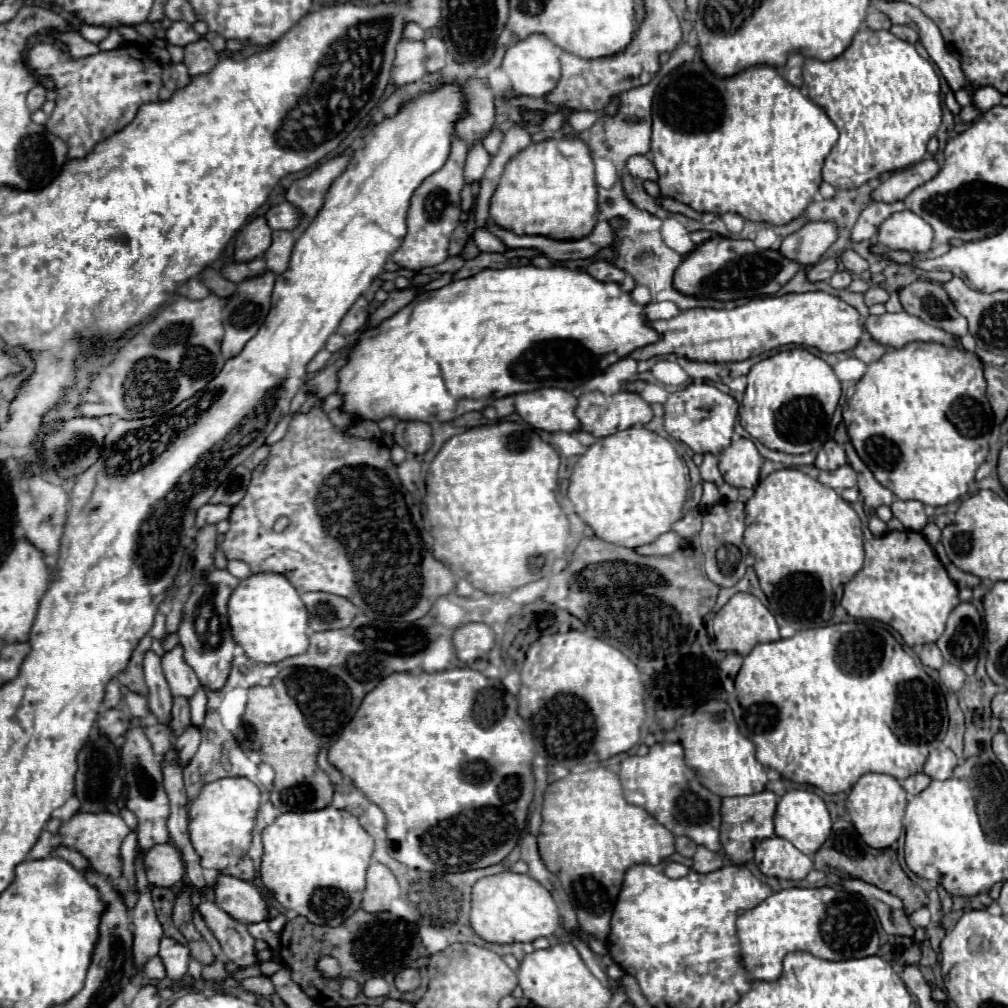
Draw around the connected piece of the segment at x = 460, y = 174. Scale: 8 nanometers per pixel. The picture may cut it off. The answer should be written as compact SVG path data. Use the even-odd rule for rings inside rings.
M454 136L452 140L452 148L450 148L450 156L446 160L446 164L430 174L412 194L410 198L410 208L408 208L408 216L406 216L406 236L402 246L394 252L392 260L400 266L400 268L408 268L408 270L420 270L420 268L432 268L442 264L448 258L448 244L450 244L450 236L454 232L454 228L458 226L460 220L460 190L464 186L464 162L466 162L466 154L468 154L468 144Z

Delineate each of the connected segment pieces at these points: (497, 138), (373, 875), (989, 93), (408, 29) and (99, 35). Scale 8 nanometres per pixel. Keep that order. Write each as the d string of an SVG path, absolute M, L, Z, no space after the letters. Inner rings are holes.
M494 126L494 128L484 136L484 140L482 140L484 148L486 148L492 156L498 152L500 142L502 142L502 130L500 130L500 128L496 128L496 126Z
M372 862L368 868L362 910L384 912L390 908L390 902L398 896L400 896L400 886L396 876L390 872L390 868L380 862Z
M986 86L984 90L974 90L972 102L976 104L976 108L980 112L984 112L984 110L988 110L988 106L1000 104L1000 98L1002 98L1002 94L996 94L996 90L992 90L990 86Z
M408 22L408 24L404 26L402 36L408 38L408 40L424 40L424 30L422 30L420 26L416 26L414 22Z
M82 24L80 26L80 36L82 38L86 38L86 40L90 40L90 42L102 42L106 36L108 36L108 28L104 28L104 26L88 26L88 24Z

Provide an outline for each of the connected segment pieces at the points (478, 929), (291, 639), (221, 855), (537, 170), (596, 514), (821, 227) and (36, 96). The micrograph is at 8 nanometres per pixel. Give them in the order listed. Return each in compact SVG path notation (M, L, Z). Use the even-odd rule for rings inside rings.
M500 872L486 876L474 884L470 924L474 932L486 942L512 944L534 942L540 936L552 936L560 926L560 912L552 894L528 874Z
M262 572L240 580L228 600L228 620L236 644L240 644L254 662L274 664L304 654L308 648L308 610L302 602L302 594L296 592L282 574Z
M220 778L202 788L198 798L190 802L190 840L200 856L200 864L210 870L226 870L236 866L248 852L256 812L260 806L260 790L248 778Z
M562 138L554 144L532 144L514 156L492 196L490 202L490 220L514 234L526 236L546 236L554 240L576 240L584 238L596 226L596 180L594 180L594 162L590 148L580 138Z
M632 426L628 430L600 438L580 456L570 476L568 498L574 504L576 514L594 530L600 540L624 548L636 548L654 542L664 532L670 532L672 524L682 518L682 506L686 502L688 488L688 466L676 454L674 446L666 438L642 426Z
M808 222L798 232L786 236L780 246L780 254L800 266L812 266L820 262L824 252L834 244L838 226L834 222Z
M36 86L36 88L32 88L32 90L28 92L28 108L30 108L32 112L40 110L44 102L46 102L46 90L44 90L44 86Z

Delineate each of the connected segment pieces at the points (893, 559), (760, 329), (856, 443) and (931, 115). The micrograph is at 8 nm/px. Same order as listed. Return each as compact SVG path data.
M892 530L866 540L864 548L864 568L844 586L840 604L846 612L854 618L872 618L892 626L908 646L936 642L960 598L956 584L948 578L926 538L914 530Z
M804 292L804 294L784 294L756 298L732 310L714 308L694 308L684 310L670 320L648 322L660 338L640 350L634 350L630 358L648 360L654 356L678 354L698 362L736 362L750 356L770 352L786 344L814 346L822 352L848 352L852 350L860 336L866 332L864 322L854 306L828 292Z
M912 342L904 348L888 350L884 354L884 358L880 358L878 362L872 362L868 366L866 374L856 384L856 392L848 402L848 410L844 412L844 422L846 422L846 428L848 428L848 436L852 440L852 446L858 452L858 456L862 458L862 462L874 474L874 478L882 486L892 490L898 500L918 500L918 502L930 504L930 506L946 506L946 504L958 500L960 496L964 496L968 492L968 484L974 480L974 474L976 474L978 466L985 462L987 458L989 451L989 441L987 440L990 432L992 432L992 424L994 424L994 414L992 414L992 408L986 400L986 382L984 382L982 368L984 366L982 366L980 358L972 352L964 352L960 348L946 348L946 346L934 344L934 342Z
M860 30L852 44L834 60L820 62L806 58L803 66L803 81L808 86L808 96L820 108L826 110L830 120L836 124L840 138L828 154L822 178L834 188L858 188L872 178L886 172L902 170L918 164L926 154L928 140L938 132L942 122L942 102L940 102L940 80L930 60L922 58L916 48L888 30Z

